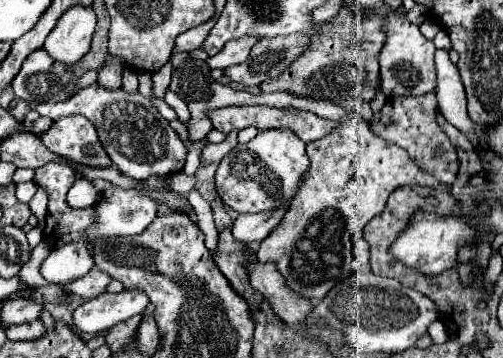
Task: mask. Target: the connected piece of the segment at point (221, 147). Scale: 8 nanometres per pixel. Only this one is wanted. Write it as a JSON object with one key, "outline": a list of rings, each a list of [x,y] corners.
{"outline":[[[233,130],[233,132],[227,134],[226,139],[221,143],[207,144],[201,153],[202,164],[219,164],[219,162],[239,143],[237,139],[238,132],[239,130]]]}

